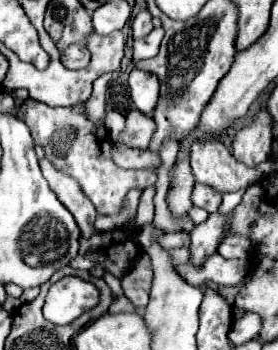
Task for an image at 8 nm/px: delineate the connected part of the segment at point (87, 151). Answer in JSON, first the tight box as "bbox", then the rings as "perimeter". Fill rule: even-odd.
{"bbox":[17,100,157,208],"perimeter":[[[25,100],[17,114],[29,126],[35,144],[41,144],[45,156],[55,166],[59,166],[61,172],[71,174],[97,208],[123,208],[123,200],[129,188],[145,188],[157,182],[155,172],[123,170],[113,164],[109,134],[103,126],[95,126],[83,116],[83,104],[73,108],[51,108],[35,100]]]}

